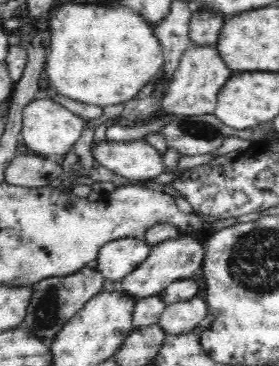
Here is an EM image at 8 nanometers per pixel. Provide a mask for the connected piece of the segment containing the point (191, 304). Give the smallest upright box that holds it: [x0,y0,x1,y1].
[159,295,208,335]

